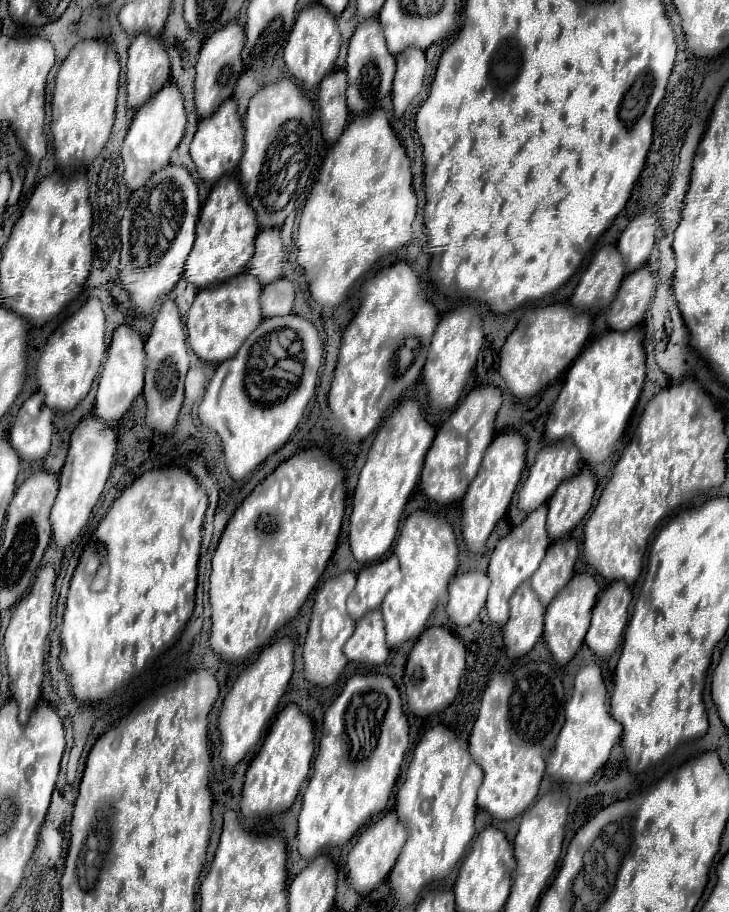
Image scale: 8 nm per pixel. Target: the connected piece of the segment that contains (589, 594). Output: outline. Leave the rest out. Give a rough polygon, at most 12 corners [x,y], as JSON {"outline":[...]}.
{"outline":[[574,574],[546,608],[544,642],[572,660],[590,626],[600,586]]}

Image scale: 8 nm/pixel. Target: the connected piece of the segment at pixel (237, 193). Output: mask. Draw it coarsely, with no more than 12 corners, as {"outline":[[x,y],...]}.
{"outline":[[236,176],[202,206],[184,278],[208,288],[242,274],[258,224]]}

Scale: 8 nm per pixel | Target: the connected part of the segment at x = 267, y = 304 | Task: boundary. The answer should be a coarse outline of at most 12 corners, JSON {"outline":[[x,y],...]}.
{"outline":[[286,278],[264,286],[262,316],[286,316],[294,284]]}

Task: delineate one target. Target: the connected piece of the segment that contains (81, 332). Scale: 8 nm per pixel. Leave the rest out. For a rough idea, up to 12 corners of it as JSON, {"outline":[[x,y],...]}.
{"outline":[[88,298],[48,338],[38,384],[70,412],[106,352],[102,302]]}

